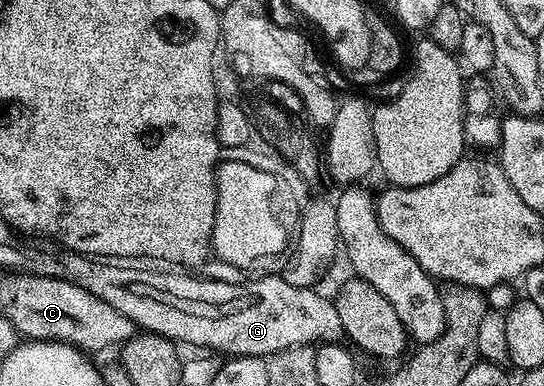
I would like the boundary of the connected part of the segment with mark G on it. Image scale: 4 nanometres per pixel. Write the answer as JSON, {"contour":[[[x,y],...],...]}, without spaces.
{"contour":[[[62,246],[54,250],[56,252],[51,252],[47,256],[47,268],[39,263],[34,265],[34,275],[47,275],[49,278],[73,282],[99,300],[109,302],[113,310],[125,314],[125,318],[132,320],[136,329],[155,332],[158,336],[165,336],[168,340],[176,341],[180,345],[192,344],[195,347],[192,349],[195,350],[210,350],[212,353],[226,354],[228,357],[262,356],[266,358],[286,348],[295,348],[298,344],[308,346],[315,346],[320,342],[334,344],[343,336],[341,318],[337,318],[337,310],[330,299],[321,297],[315,292],[314,287],[291,286],[279,274],[270,274],[259,281],[248,279],[241,284],[230,284],[198,278],[193,274],[178,276],[179,272],[175,270],[150,272],[147,268],[126,268],[128,266],[126,263],[82,256],[81,253],[68,251]]]}

